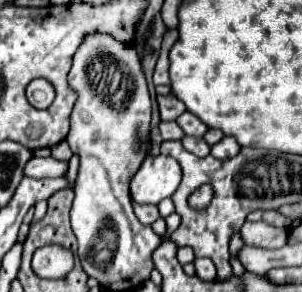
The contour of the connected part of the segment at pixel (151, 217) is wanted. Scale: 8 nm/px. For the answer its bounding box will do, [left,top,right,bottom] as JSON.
[134,202,160,224]

